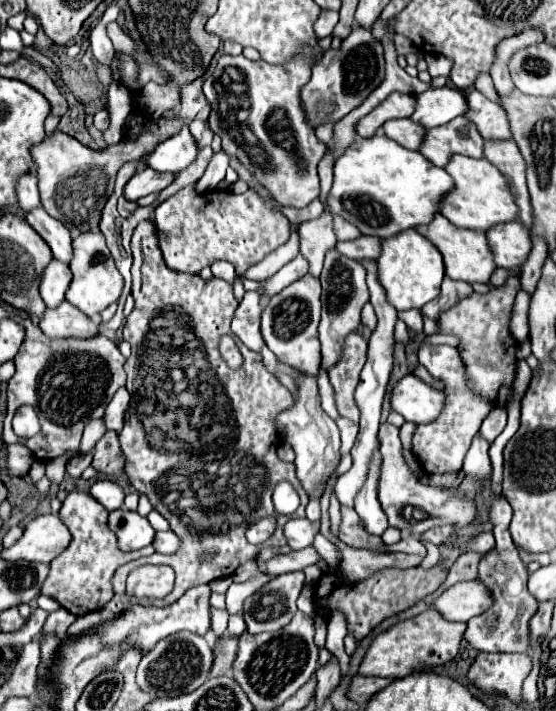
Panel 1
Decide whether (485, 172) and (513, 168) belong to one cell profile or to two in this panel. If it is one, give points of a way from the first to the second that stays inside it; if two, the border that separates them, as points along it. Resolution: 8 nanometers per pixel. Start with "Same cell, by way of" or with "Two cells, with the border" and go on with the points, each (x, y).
Two cells, with the border (484, 156), (497, 169), (500, 169), (503, 175), (509, 178), (515, 203), (520, 209), (517, 220)

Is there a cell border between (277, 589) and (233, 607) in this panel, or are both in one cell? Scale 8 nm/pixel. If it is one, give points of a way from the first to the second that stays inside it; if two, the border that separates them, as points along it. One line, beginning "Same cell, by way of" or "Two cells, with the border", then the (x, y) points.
Two cells, with the border (242, 615), (244, 613), (245, 601), (251, 595), (257, 593), (258, 590), (261, 590), (262, 586), (267, 585), (270, 580), (273, 580), (274, 576)

